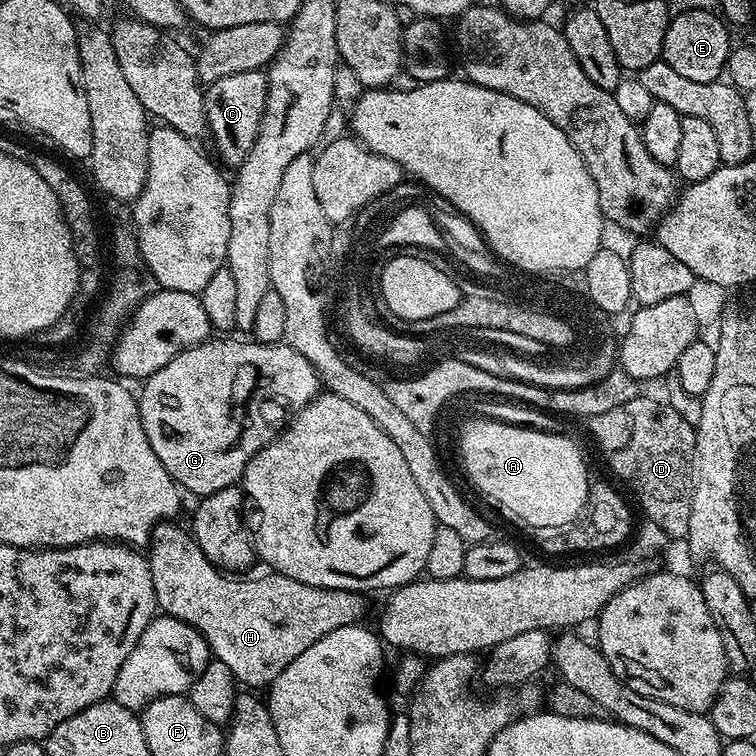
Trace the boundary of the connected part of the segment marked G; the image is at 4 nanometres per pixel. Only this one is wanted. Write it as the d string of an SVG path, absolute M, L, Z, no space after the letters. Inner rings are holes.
M209 338L202 344L196 344L193 348L182 350L174 358L170 358L170 362L166 362L166 366L162 366L162 370L158 370L152 376L147 377L142 384L144 389L138 392L142 430L146 430L146 438L150 438L150 446L154 446L154 454L158 454L158 462L162 462L162 466L166 466L166 470L171 474L172 479L185 493L193 492L196 498L218 494L218 490L226 490L239 485L244 479L244 471L250 462L250 458L258 450L265 448L271 440L276 439L288 427L290 417L301 412L322 388L320 376L314 370L314 366L310 366L310 362L306 362L306 358L302 358L302 354L298 354L289 344L283 342L279 344L258 344L251 339L248 339L249 341L228 339L232 338Z

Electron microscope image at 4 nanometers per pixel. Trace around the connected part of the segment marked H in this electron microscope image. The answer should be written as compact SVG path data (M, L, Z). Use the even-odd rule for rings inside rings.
M176 522L157 524L152 532L151 548L152 553L147 553L146 559L159 611L195 628L208 643L209 653L215 659L226 662L237 681L241 685L249 684L252 690L264 690L271 686L274 678L278 678L278 674L282 674L282 670L286 670L286 666L290 666L290 662L294 662L302 650L314 646L314 642L330 634L330 630L338 630L365 619L365 597L359 592L306 586L306 582L294 582L294 578L279 574L267 574L257 580L235 580L232 577L235 575L225 574L206 559L191 531L187 527L179 528Z

